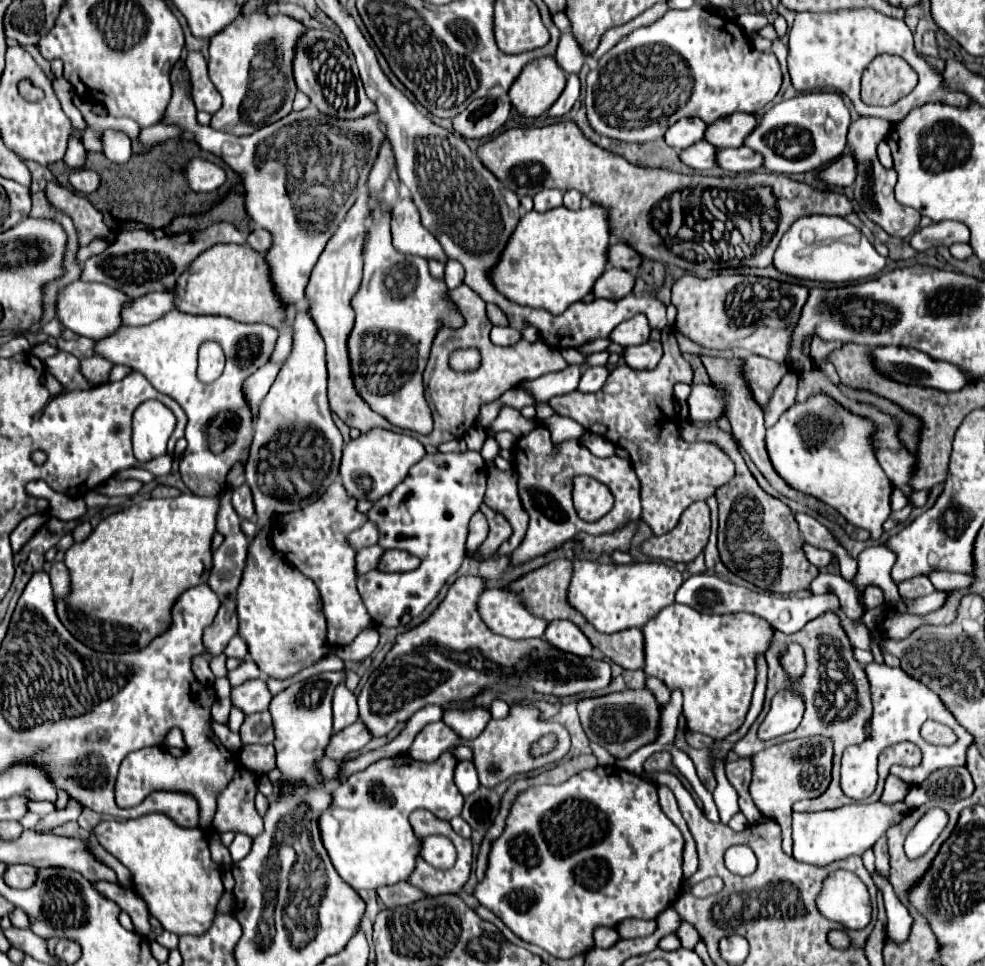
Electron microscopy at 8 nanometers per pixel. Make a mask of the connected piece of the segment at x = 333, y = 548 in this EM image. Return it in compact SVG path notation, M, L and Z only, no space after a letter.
M333 482L321 498L305 508L279 514L271 528L273 546L281 550L301 574L315 582L327 618L327 642L335 648L353 642L365 626L373 624L355 586L355 550L347 546L347 534L367 522L365 514L355 510L355 504L355 498L343 490L341 482Z

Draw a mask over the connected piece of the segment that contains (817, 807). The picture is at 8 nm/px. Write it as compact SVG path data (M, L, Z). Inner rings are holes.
M823 614L817 620L809 622L801 632L795 632L795 634L779 632L777 642L779 644L771 646L771 652L767 652L767 656L765 656L768 666L768 683L766 699L761 714L759 714L759 720L751 726L747 736L735 744L733 750L739 754L739 758L749 758L763 748L769 748L773 744L781 744L781 742L793 740L793 738L807 738L807 736L831 738L833 740L833 780L831 780L827 792L819 798L798 801L793 806L793 812L823 812L823 810L835 810L835 808L841 808L845 804L851 804L851 800L841 792L840 788L841 754L849 744L861 744L865 740L865 722L871 716L871 694L869 694L867 676L865 676L863 668L855 662L851 644L849 644L849 640L839 624L839 618L835 614ZM791 638L795 638L797 644L801 644L801 648L805 652L805 674L796 680L787 677L781 662L779 662L779 656L783 650L787 650L787 644L791 644L789 642ZM783 689L798 691L802 695L805 704L803 720L801 720L799 728L793 730L791 734L763 742L757 736L757 728L761 726L763 718L766 717L774 695Z

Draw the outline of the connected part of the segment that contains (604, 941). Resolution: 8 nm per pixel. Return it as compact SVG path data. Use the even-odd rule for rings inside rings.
M599 926L599 928L595 928L593 938L595 938L595 946L609 948L609 946L613 946L619 940L619 934L617 934L615 928L603 928L603 926Z

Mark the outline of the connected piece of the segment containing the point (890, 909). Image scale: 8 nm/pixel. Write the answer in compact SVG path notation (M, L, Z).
M877 870L873 872L873 882L879 888L879 892L883 894L883 902L885 902L885 910L887 910L887 932L891 936L891 940L895 942L903 942L909 936L909 928L911 928L911 916L907 912L907 908L899 902L899 898L895 896L891 884L887 882L885 876L881 876Z

